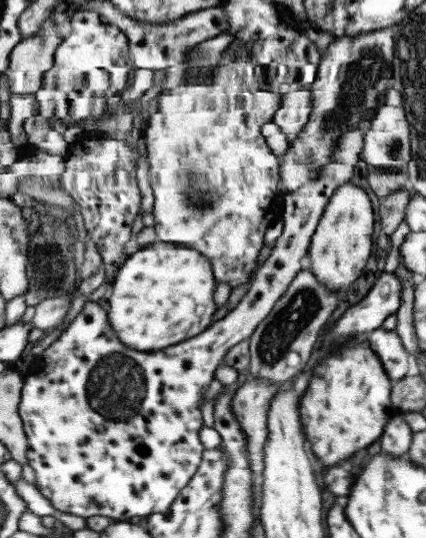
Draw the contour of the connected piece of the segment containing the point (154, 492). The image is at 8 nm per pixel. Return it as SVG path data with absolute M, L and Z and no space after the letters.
M374 108L367 109L355 128L350 128L339 139L333 162L321 167L319 178L286 194L282 234L277 238L270 256L256 271L251 286L238 305L206 331L165 350L138 351L116 337L108 319L108 310L100 303L87 302L55 343L32 362L24 379L20 408L30 443L28 465L35 471L40 491L56 509L83 518L101 515L130 521L136 515L167 512L177 501L203 461L205 449L200 441L200 431L204 429L202 405L204 393L214 381L214 371L234 345L252 337L278 300L286 294L295 275L303 270L300 261L304 255L308 257L313 235L332 195L352 177L352 169L362 149L362 131L366 131L374 112Z

